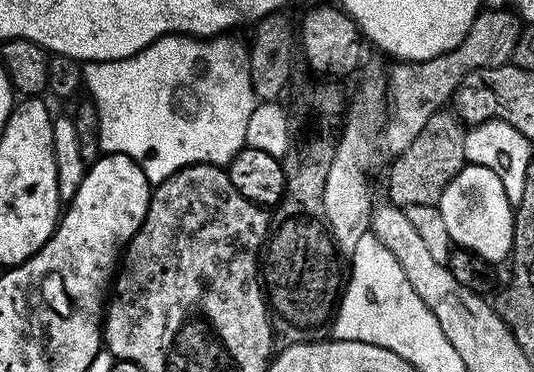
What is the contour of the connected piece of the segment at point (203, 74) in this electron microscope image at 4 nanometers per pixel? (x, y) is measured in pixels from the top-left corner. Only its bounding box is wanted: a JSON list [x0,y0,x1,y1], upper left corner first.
[82,33,258,185]

